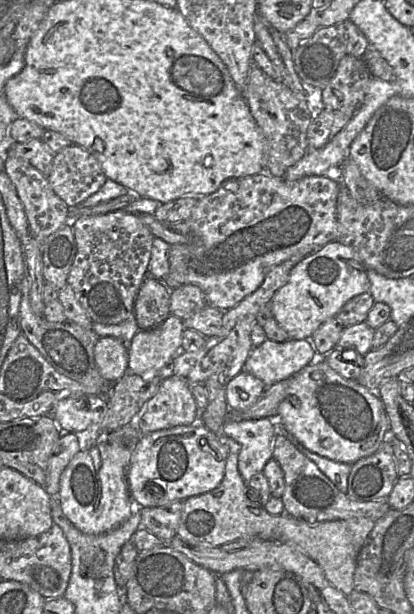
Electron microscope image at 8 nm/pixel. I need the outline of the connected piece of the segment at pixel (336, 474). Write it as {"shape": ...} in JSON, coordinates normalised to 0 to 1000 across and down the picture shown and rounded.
{"shape":[[[676,699],[674,707],[688,710],[729,739],[756,751],[824,801],[838,801],[841,777],[850,756],[807,751],[751,736],[691,699]]]}

